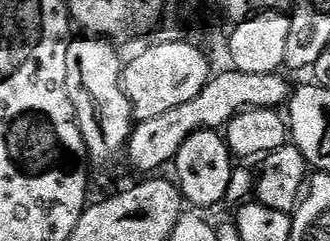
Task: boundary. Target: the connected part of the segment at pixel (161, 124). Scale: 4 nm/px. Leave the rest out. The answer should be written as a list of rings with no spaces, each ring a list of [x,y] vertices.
[[[230,67],[227,73],[215,72],[210,82],[188,103],[180,103],[180,107],[172,107],[172,111],[164,111],[164,115],[156,115],[156,119],[138,121],[134,133],[130,136],[128,154],[130,161],[142,172],[150,175],[153,169],[162,169],[171,164],[174,156],[184,147],[184,141],[201,129],[215,131],[225,130],[234,117],[250,109],[273,109],[285,106],[289,102],[292,85],[278,73],[268,75],[248,75],[244,71]]]

